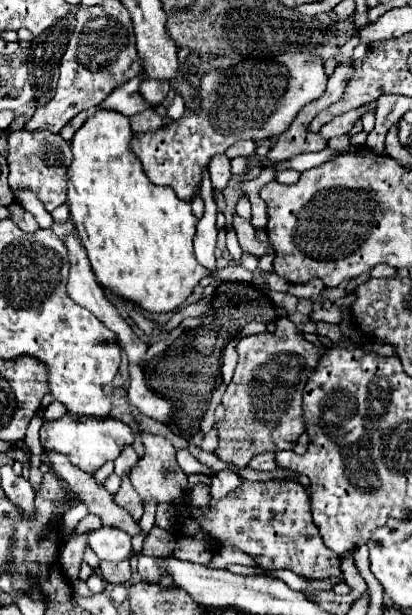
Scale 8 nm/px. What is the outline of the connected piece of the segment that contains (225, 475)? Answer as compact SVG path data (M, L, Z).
M221 470L211 480L211 496L213 500L219 500L229 492L233 492L235 488L239 488L241 484L243 484L243 478L235 470Z

